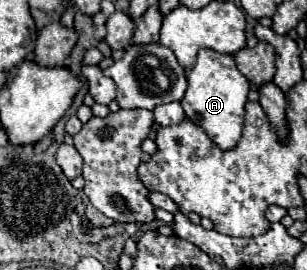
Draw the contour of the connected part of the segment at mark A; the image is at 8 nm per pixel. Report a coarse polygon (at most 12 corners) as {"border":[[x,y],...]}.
{"border":[[203,48],[187,72],[185,116],[223,150],[243,130],[249,80]]}

